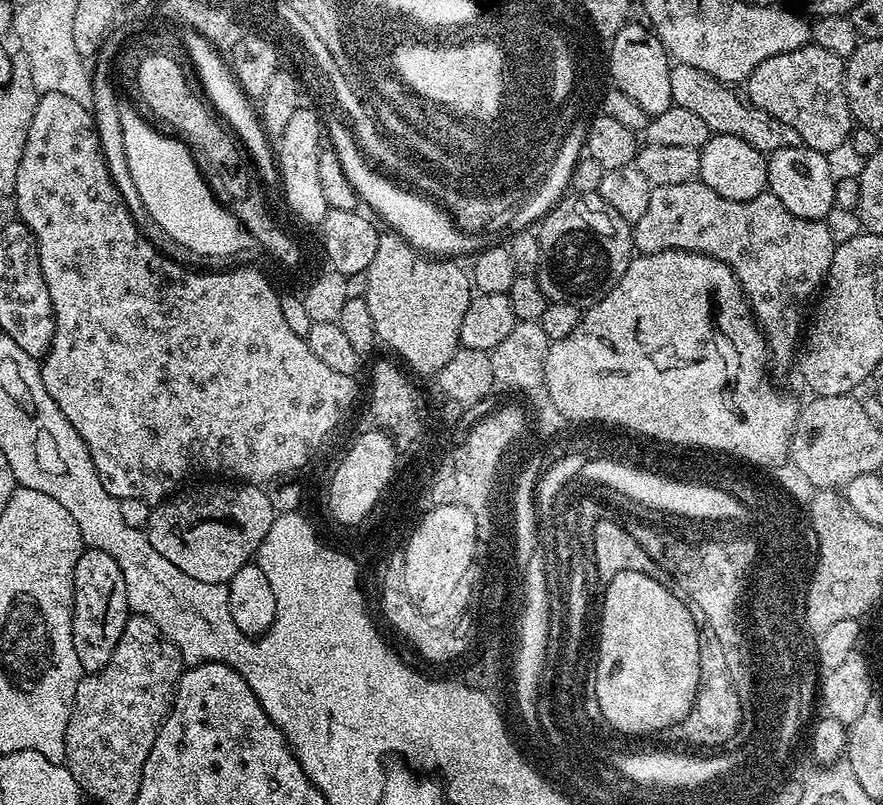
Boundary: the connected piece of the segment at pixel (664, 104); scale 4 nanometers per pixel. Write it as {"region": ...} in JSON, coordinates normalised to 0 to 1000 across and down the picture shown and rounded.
{"region":[[[725,29],[720,35],[708,35],[696,46],[696,65],[694,65],[694,88],[700,101],[700,112],[718,122],[734,145],[750,142],[750,137],[762,133],[759,117],[759,87],[761,80],[752,53],[745,48],[733,29]]]}

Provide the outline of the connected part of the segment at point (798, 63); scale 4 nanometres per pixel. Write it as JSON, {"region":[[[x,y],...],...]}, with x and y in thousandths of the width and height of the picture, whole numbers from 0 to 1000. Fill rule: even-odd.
{"region":[[[916,52],[904,62],[867,72],[847,93],[845,124],[867,137],[872,147],[903,169],[905,178],[934,191],[943,191],[961,178],[967,163],[965,138],[956,116],[957,71]]]}

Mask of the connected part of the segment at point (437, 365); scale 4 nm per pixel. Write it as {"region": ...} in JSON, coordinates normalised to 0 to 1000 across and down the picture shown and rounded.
{"region":[[[435,291],[424,314],[424,325],[417,332],[414,371],[429,426],[441,427],[468,463],[497,462],[521,431],[523,395],[535,374],[537,354],[531,339],[516,328],[520,327],[512,320],[490,320],[472,313],[451,292]]]}

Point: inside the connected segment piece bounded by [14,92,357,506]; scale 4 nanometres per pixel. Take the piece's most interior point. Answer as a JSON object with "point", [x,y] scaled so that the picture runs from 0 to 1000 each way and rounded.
{"point":[181,460]}

